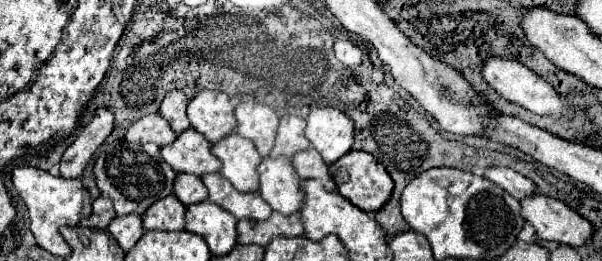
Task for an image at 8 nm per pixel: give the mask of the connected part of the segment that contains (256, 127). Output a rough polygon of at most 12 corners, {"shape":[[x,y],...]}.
{"shape":[[259,102],[235,108],[237,134],[269,156],[277,112]]}

